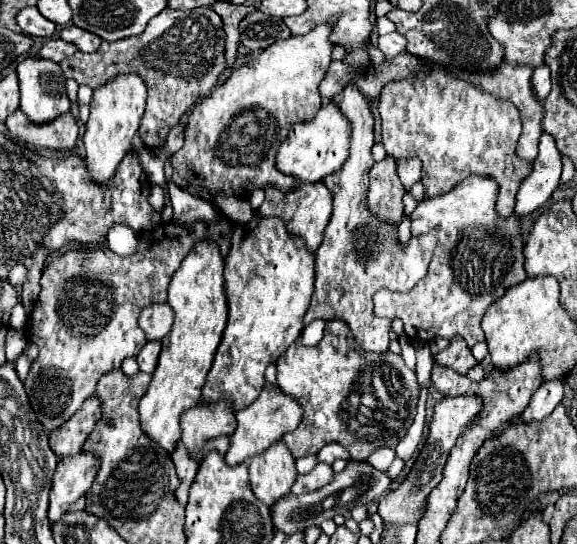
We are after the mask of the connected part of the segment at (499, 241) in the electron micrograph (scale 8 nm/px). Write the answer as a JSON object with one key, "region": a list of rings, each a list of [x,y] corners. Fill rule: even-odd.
{"region":[[[471,175],[445,195],[425,199],[411,213],[411,233],[421,235],[437,227],[437,249],[427,275],[407,293],[381,289],[375,295],[375,315],[399,317],[405,323],[405,335],[413,341],[427,343],[429,339],[453,339],[461,335],[469,347],[485,341],[481,317],[487,307],[501,299],[507,287],[527,279],[523,261],[525,241],[521,235],[521,217],[499,217],[495,203],[499,185],[493,177]]]}

